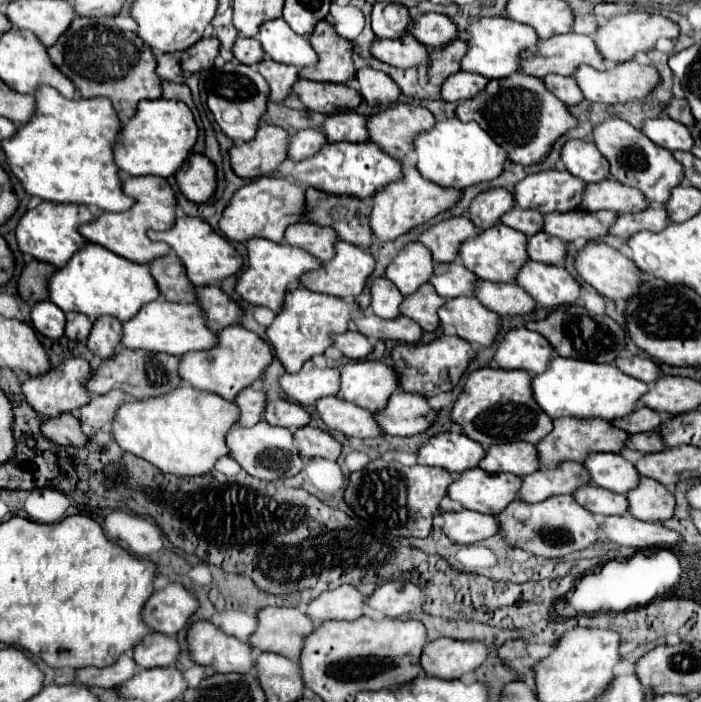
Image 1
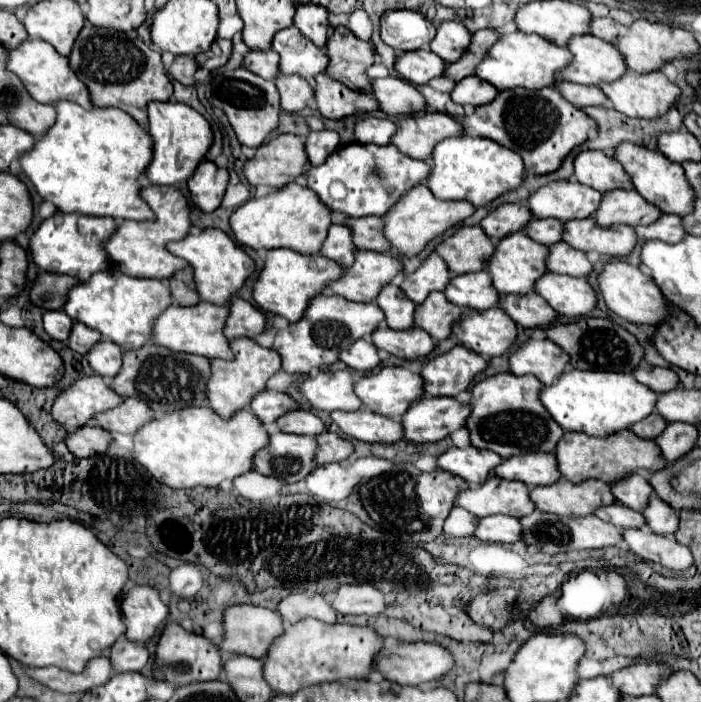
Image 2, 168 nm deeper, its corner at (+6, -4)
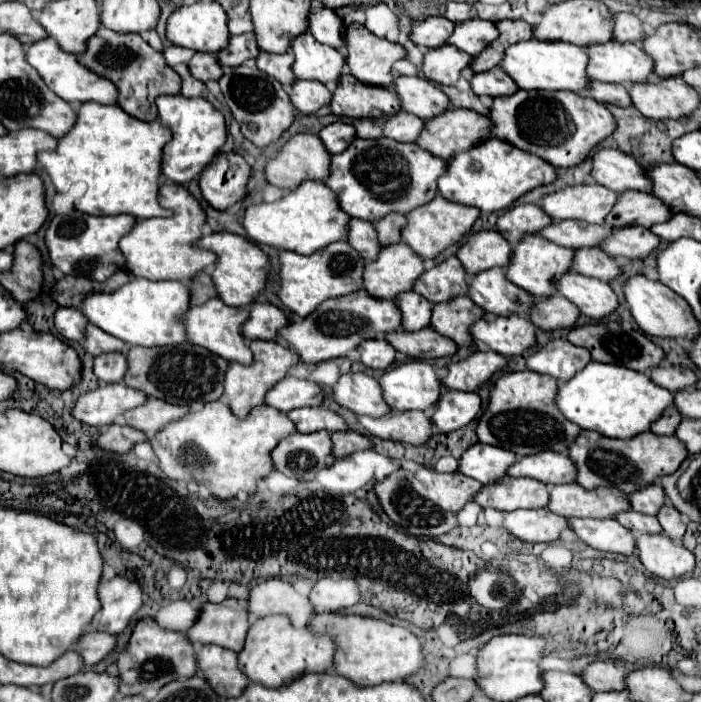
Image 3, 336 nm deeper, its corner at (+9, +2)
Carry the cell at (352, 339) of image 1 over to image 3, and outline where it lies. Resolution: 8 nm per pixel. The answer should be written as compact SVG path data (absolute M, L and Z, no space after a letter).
M364 340L356 352L364 366L376 370L386 370L396 358L396 350L386 340Z

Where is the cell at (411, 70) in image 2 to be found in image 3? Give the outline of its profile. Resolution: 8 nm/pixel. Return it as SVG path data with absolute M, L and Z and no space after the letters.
M438 46L426 50L420 72L436 84L452 86L460 78L460 70L464 70L470 60L472 56L460 52L456 46Z

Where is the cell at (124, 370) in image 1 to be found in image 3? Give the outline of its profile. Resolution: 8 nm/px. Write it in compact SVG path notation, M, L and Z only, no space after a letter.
M178 344L178 346L160 346L160 348L130 348L128 356L128 370L122 382L134 390L144 392L146 396L160 398L172 404L190 406L194 402L212 402L218 400L224 392L222 380L226 370L226 360L208 352L202 346L194 344Z

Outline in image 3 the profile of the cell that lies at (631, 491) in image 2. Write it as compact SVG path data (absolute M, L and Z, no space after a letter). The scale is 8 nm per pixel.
M656 482L644 486L644 490L632 492L628 498L630 498L632 510L642 512L642 514L652 514L652 516L666 504L666 494L662 486Z

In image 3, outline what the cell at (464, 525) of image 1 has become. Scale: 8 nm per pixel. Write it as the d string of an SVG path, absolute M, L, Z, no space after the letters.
M548 508L504 512L502 528L524 542L552 542L568 528L566 518L552 514Z

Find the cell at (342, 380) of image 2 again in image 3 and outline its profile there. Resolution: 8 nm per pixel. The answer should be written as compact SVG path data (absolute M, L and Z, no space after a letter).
M348 372L338 378L338 382L332 386L334 402L352 410L354 414L366 414L380 418L382 414L388 414L390 408L382 398L380 384L362 372Z

